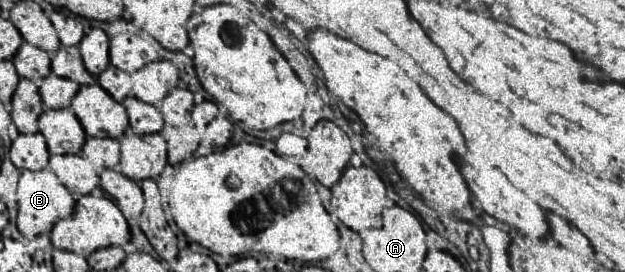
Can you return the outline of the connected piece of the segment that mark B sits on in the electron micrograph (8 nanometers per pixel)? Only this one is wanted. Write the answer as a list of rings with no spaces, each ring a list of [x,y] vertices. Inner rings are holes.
[[[23,169],[19,185],[17,185],[17,201],[19,201],[17,227],[29,239],[33,239],[41,233],[49,233],[51,227],[59,219],[71,217],[71,213],[75,209],[73,195],[67,191],[67,187],[63,187],[63,183],[59,183],[57,175],[51,169],[41,169],[41,171]]]

